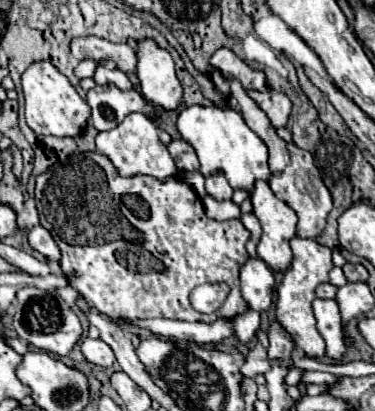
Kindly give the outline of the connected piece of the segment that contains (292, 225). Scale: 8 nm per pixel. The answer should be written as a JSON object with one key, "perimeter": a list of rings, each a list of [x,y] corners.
{"perimeter":[[[266,181],[254,183],[250,199],[252,199],[252,205],[254,205],[254,215],[260,219],[260,225],[262,225],[262,237],[260,237],[260,243],[258,243],[258,257],[262,261],[266,261],[266,265],[270,269],[284,271],[290,265],[290,259],[292,259],[292,251],[290,251],[288,241],[296,235],[296,219],[298,217],[288,203],[284,203],[282,199],[276,197],[276,193],[270,189],[270,185]]]}

